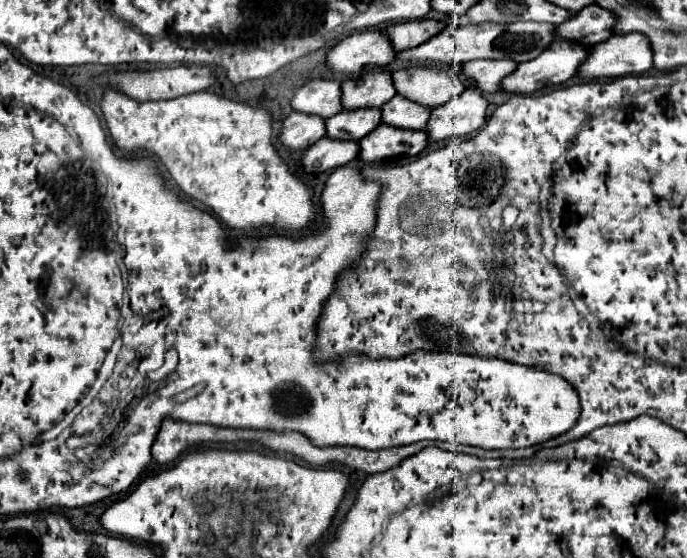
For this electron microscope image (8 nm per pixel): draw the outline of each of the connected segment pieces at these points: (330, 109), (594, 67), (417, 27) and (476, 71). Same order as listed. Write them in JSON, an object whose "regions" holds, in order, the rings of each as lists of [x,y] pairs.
{"regions":[[[[311,79],[291,101],[295,111],[333,117],[341,113],[341,81],[339,79]]],[[[627,33],[627,35],[613,35],[607,41],[593,45],[587,61],[581,65],[579,75],[593,79],[593,77],[623,77],[623,75],[643,75],[653,67],[653,49],[649,49],[649,39],[641,37],[641,33]]],[[[417,19],[417,21],[405,21],[405,23],[391,25],[385,29],[385,33],[389,33],[389,39],[393,41],[393,47],[397,51],[407,51],[435,37],[437,31],[445,29],[445,25],[447,21]]],[[[481,59],[481,61],[469,61],[463,65],[457,65],[453,69],[457,69],[457,73],[465,73],[465,77],[469,77],[475,83],[475,87],[479,87],[481,91],[495,93],[501,89],[501,81],[509,73],[513,73],[515,67],[517,67],[515,61]]]]}

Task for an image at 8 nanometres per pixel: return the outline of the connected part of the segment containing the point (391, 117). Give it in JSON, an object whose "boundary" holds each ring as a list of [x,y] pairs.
{"boundary":[[[393,97],[381,107],[381,123],[399,127],[399,129],[425,129],[433,109],[425,109],[425,105],[417,105],[413,101],[405,101],[403,97]]]}

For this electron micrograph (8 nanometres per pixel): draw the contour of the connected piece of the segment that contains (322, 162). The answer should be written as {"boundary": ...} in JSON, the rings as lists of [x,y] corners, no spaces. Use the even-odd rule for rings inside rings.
{"boundary":[[[331,137],[319,139],[303,155],[307,173],[321,173],[347,165],[359,157],[359,141],[337,141]]]}

